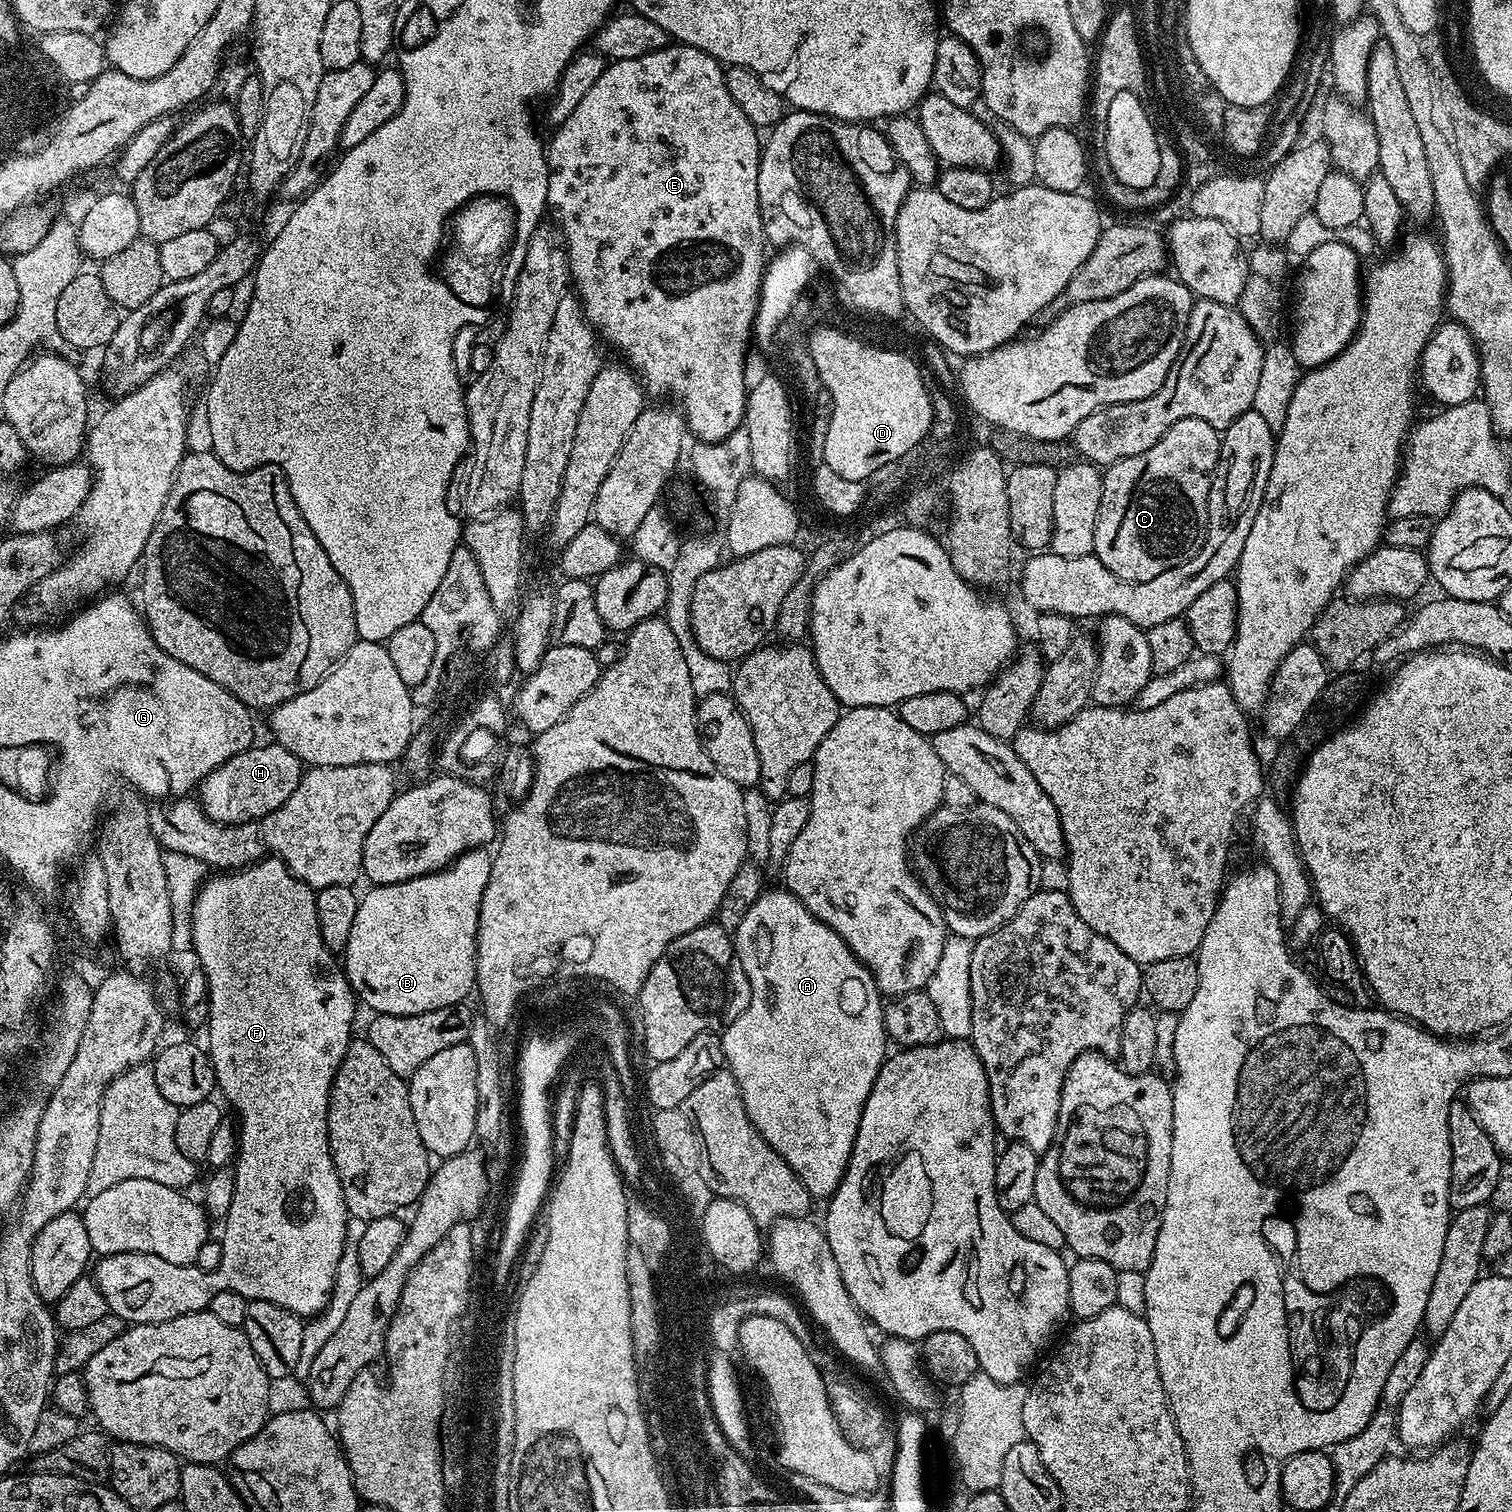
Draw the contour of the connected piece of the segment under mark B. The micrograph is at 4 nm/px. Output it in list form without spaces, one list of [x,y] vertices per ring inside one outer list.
[[[473,848],[443,868],[441,872],[431,872],[425,876],[419,876],[406,882],[397,884],[378,884],[369,887],[365,896],[359,897],[360,905],[358,914],[354,914],[354,926],[350,929],[350,942],[346,942],[342,953],[342,967],[348,976],[348,981],[353,992],[368,1008],[373,1008],[373,1013],[385,1016],[409,1016],[410,1014],[426,1014],[430,1010],[442,1010],[455,1004],[464,1004],[468,995],[473,995],[476,987],[476,935],[478,934],[478,918],[482,906],[482,894],[486,890],[486,882],[490,882],[490,870],[492,869],[492,856],[484,848]]]

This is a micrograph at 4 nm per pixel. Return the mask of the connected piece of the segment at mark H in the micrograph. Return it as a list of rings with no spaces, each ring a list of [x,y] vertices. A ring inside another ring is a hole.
[[[269,742],[265,748],[249,746],[237,756],[232,756],[225,764],[218,766],[198,785],[200,807],[214,822],[225,826],[251,824],[269,816],[298,786],[302,775],[300,760],[290,754],[281,744]]]

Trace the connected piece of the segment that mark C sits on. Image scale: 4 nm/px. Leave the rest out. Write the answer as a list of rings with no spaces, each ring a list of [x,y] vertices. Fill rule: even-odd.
[[[1182,418],[1142,454],[1107,465],[1103,473],[1102,502],[1094,526],[1095,556],[1118,578],[1137,584],[1158,578],[1166,570],[1194,558],[1200,552],[1208,529],[1208,495],[1220,453],[1221,433],[1202,418]]]

